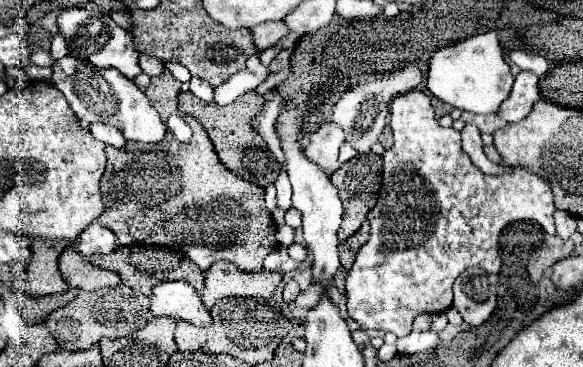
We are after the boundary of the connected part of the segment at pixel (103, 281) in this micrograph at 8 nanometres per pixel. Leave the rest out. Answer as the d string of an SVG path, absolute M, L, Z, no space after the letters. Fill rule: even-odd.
M67 247L59 259L59 271L69 287L83 291L97 291L103 287L117 287L121 283L119 275L107 269L93 267L87 259L83 259L73 247Z

